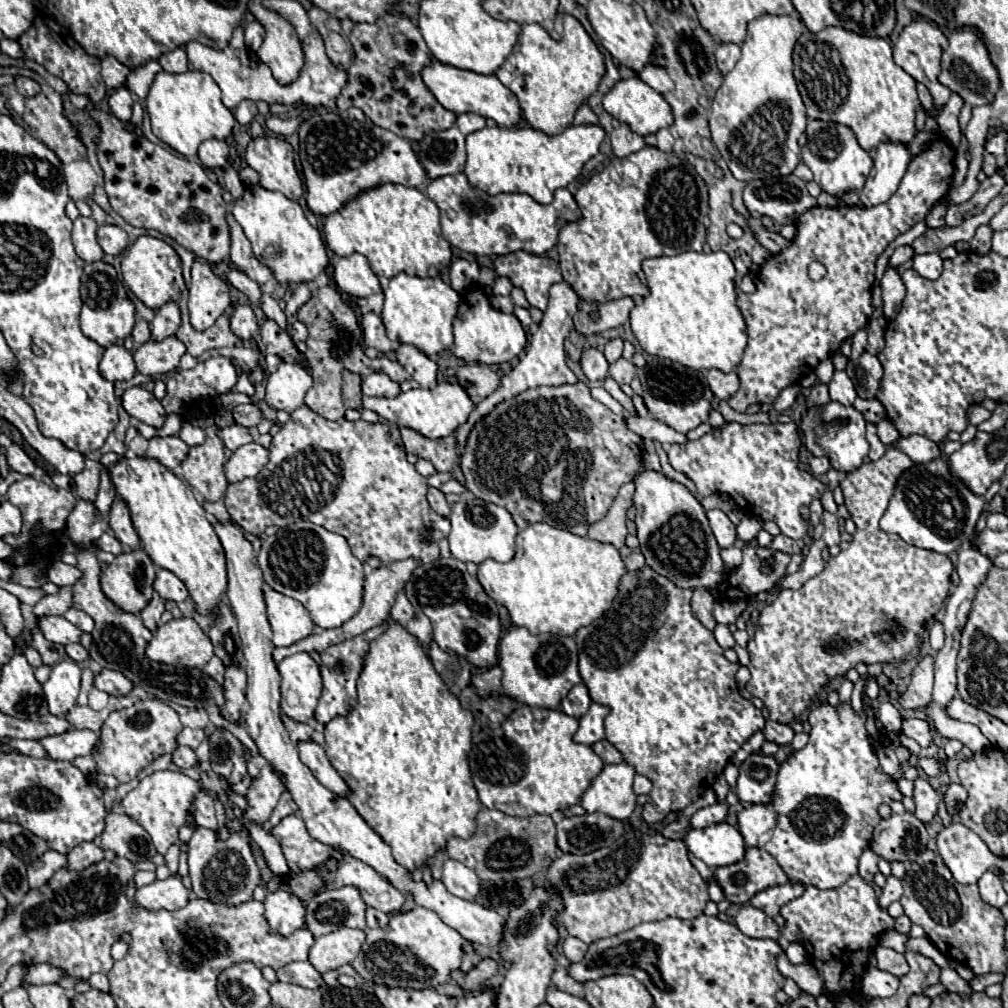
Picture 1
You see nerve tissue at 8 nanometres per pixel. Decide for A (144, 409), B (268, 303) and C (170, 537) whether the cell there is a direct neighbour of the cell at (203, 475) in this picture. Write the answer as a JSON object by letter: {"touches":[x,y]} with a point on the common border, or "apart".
{"A":"apart","B":"apart","C":{"touches":[190,486]}}

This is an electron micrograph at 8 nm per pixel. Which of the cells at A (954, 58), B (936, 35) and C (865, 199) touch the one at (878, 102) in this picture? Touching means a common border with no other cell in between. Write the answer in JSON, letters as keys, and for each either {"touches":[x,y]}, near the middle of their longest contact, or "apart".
{"A":"apart","B":{"touches":[900,66]},"C":{"touches":[885,141]}}

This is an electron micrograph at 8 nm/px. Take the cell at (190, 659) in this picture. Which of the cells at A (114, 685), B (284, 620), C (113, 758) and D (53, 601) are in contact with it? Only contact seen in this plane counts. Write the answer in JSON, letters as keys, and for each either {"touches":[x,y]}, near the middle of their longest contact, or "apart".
{"A":"apart","B":"apart","C":"apart","D":"apart"}

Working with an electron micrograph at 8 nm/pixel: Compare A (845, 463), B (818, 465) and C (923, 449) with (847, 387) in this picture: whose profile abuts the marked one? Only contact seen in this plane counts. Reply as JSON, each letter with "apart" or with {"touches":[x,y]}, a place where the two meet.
{"A":{"touches":[841,403]},"B":"apart","C":"apart"}

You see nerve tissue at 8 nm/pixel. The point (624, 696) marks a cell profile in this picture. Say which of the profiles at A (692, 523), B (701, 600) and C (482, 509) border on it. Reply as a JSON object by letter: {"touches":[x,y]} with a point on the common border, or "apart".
{"A":{"touches":[668,578]},"B":{"touches":[696,614]},"C":"apart"}

